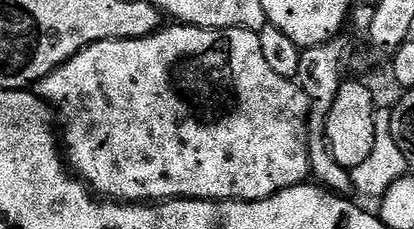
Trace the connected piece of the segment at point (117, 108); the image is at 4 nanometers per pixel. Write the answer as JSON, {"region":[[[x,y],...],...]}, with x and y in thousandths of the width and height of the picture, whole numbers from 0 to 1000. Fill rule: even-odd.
{"region":[[[428,100],[420,118],[425,122],[389,118],[384,140],[331,175],[249,175],[208,201],[97,354],[92,415],[109,454],[130,476],[171,747],[200,786],[234,860],[283,882],[640,873],[667,838],[737,799],[754,742],[744,668],[749,459],[715,349],[681,341],[681,323],[669,323],[643,275],[626,153],[594,122],[498,127],[461,118],[444,100]]]}

